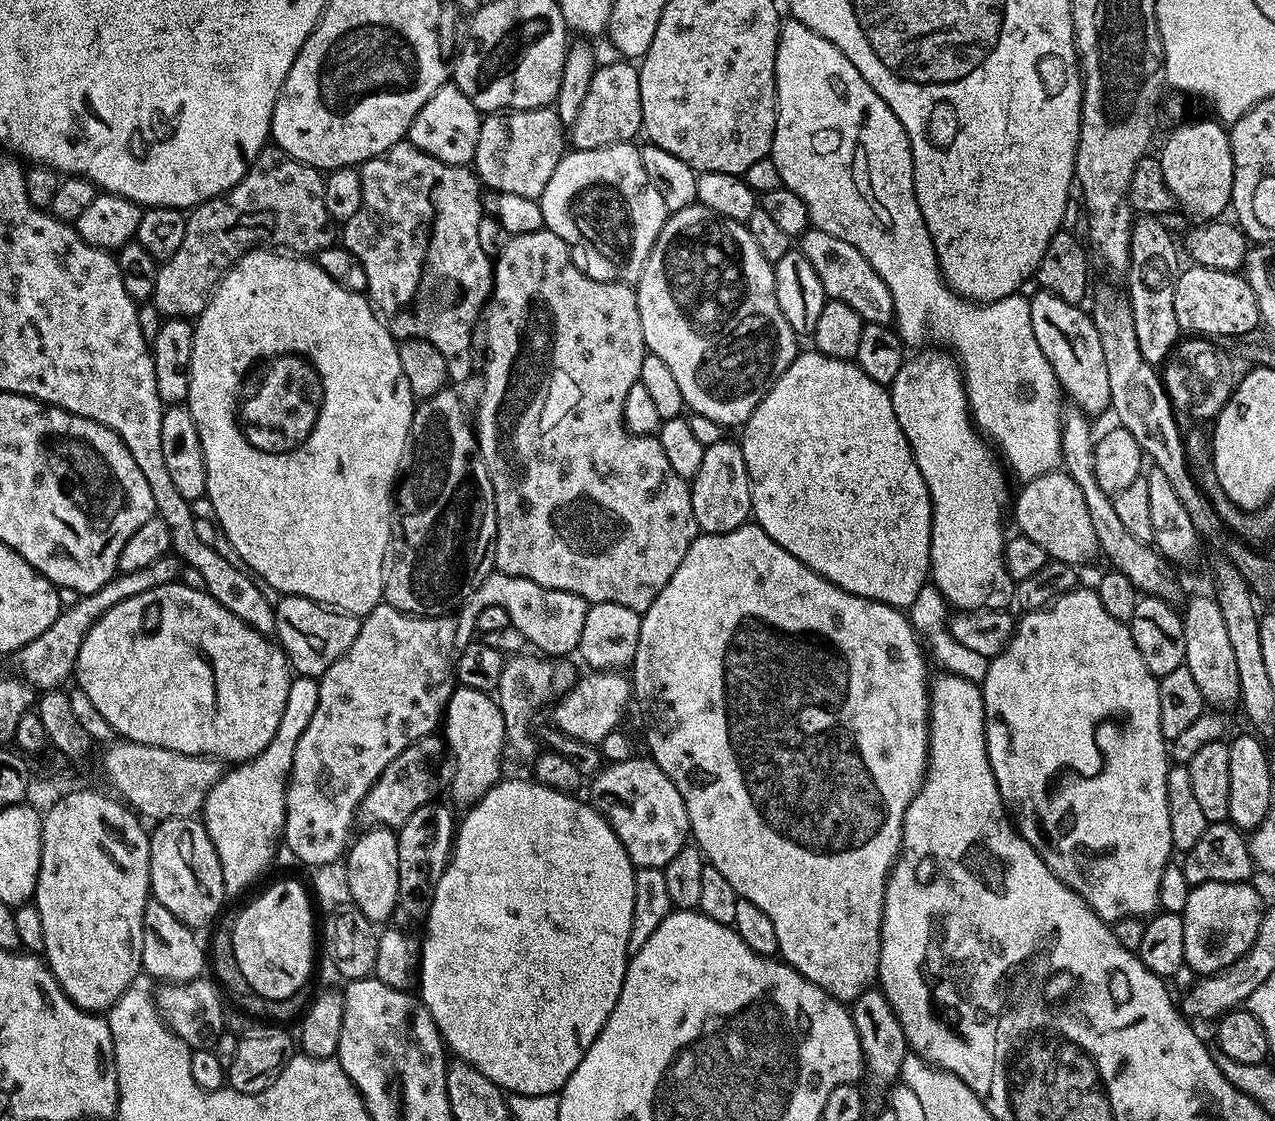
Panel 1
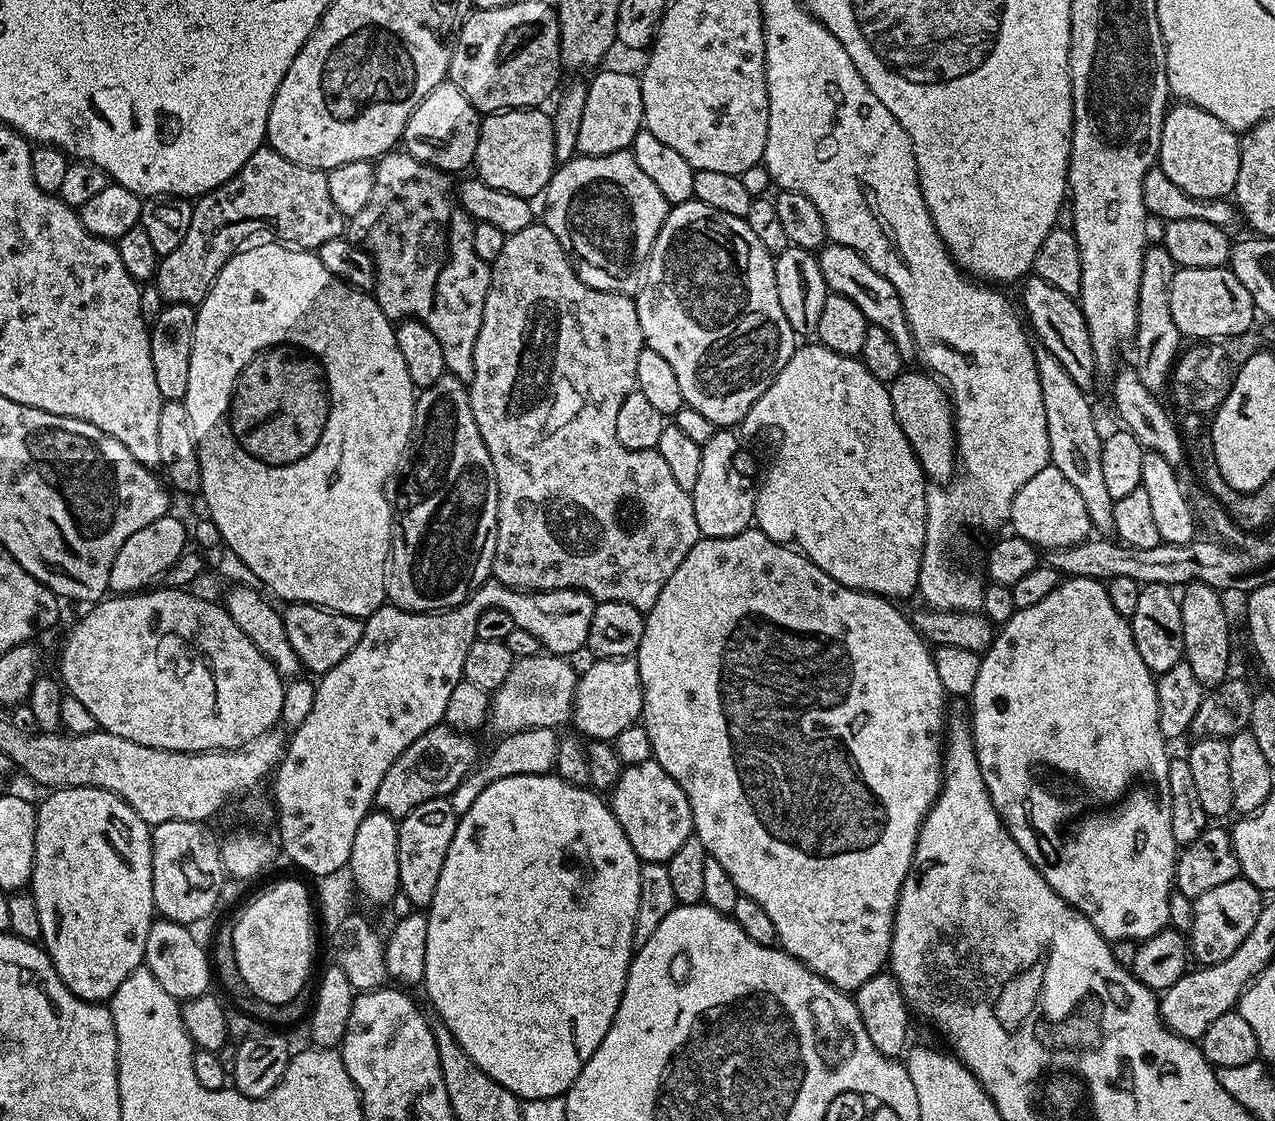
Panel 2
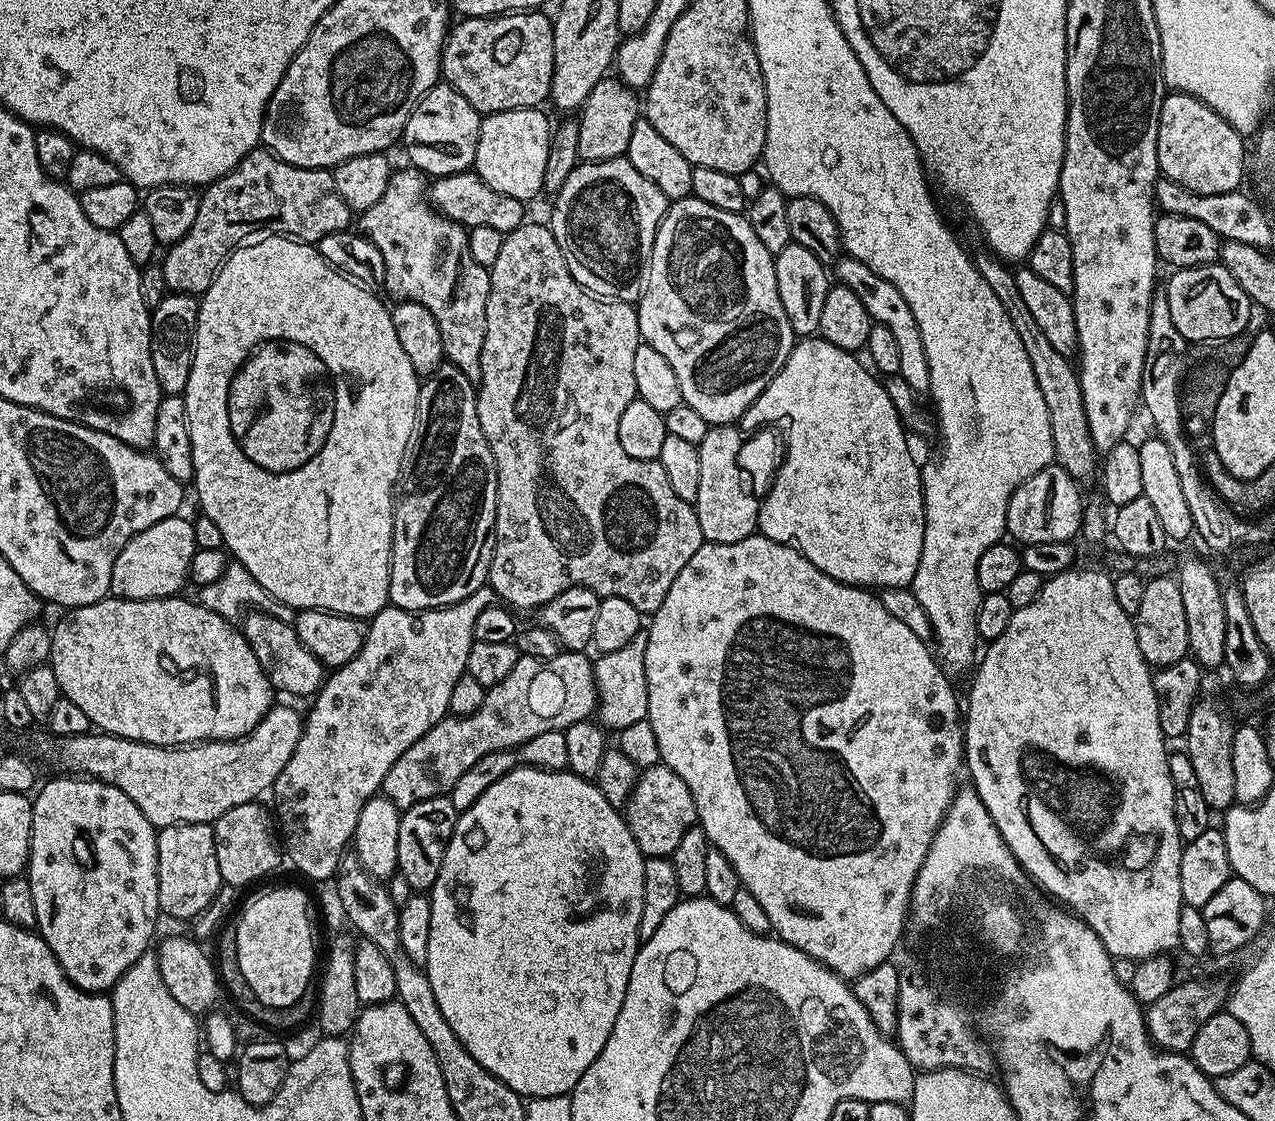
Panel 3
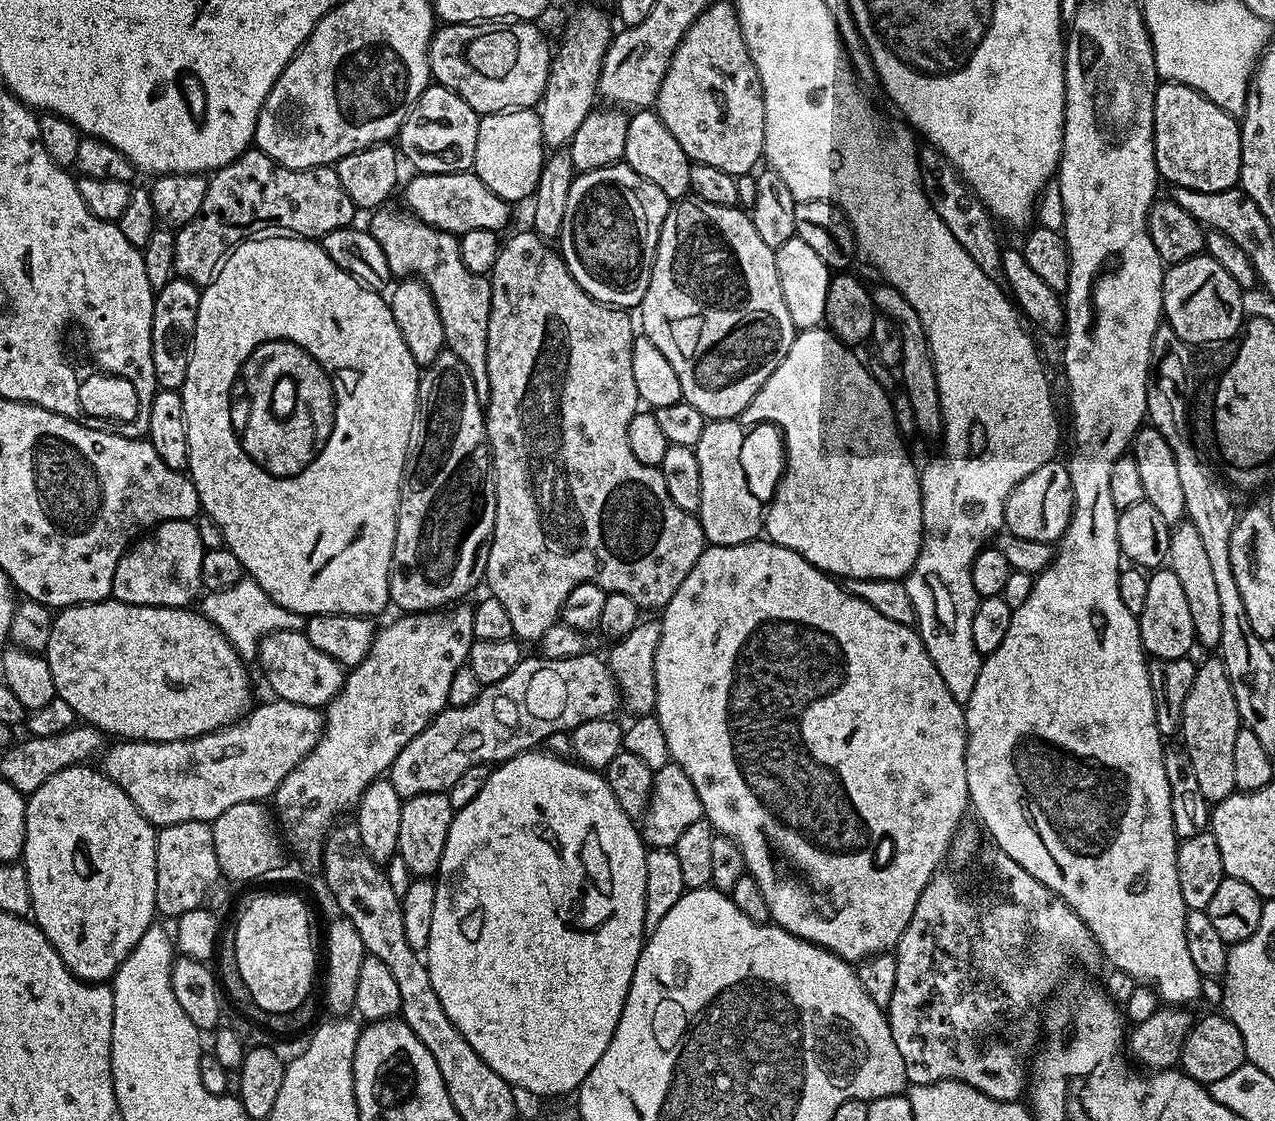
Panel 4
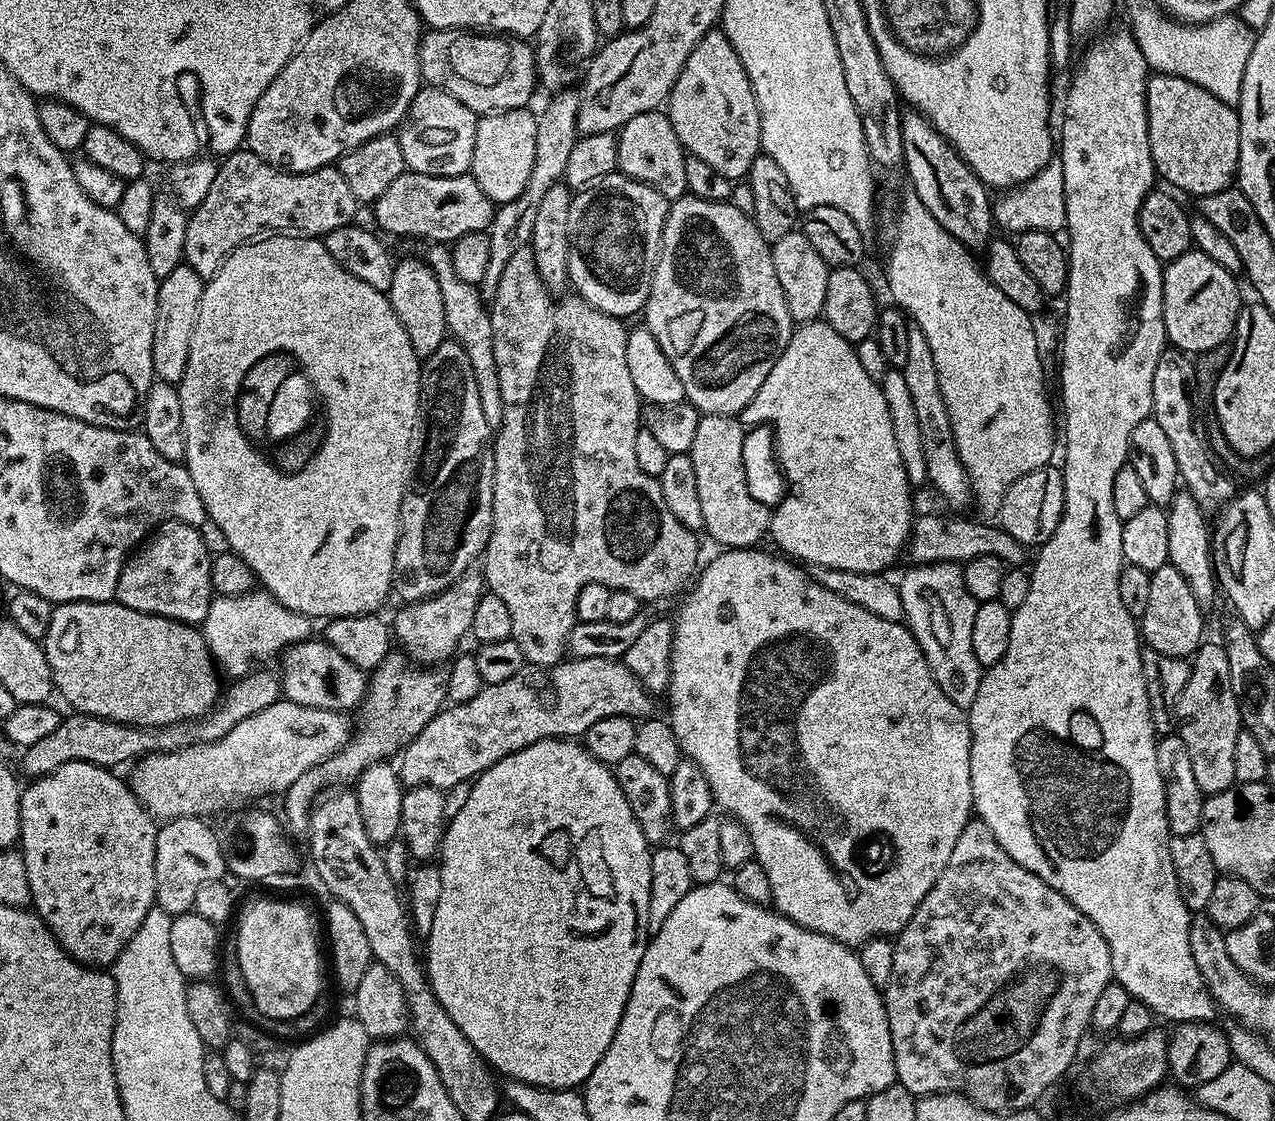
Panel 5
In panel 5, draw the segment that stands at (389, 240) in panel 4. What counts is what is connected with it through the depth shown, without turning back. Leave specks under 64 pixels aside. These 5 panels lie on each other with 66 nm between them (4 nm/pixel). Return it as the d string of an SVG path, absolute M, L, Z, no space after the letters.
M436 242L426 255L429 270L438 278L438 286L442 290L442 302L446 310L446 322L451 339L460 343L466 350L466 358L470 358L470 366L474 366L474 383L478 386L478 403L482 406L482 414L486 417L489 428L495 430L502 422L502 388L498 386L498 366L494 362L494 334L492 333L492 317L486 307L486 301L480 295L477 285L462 282L458 274L454 274L452 253L443 243Z

